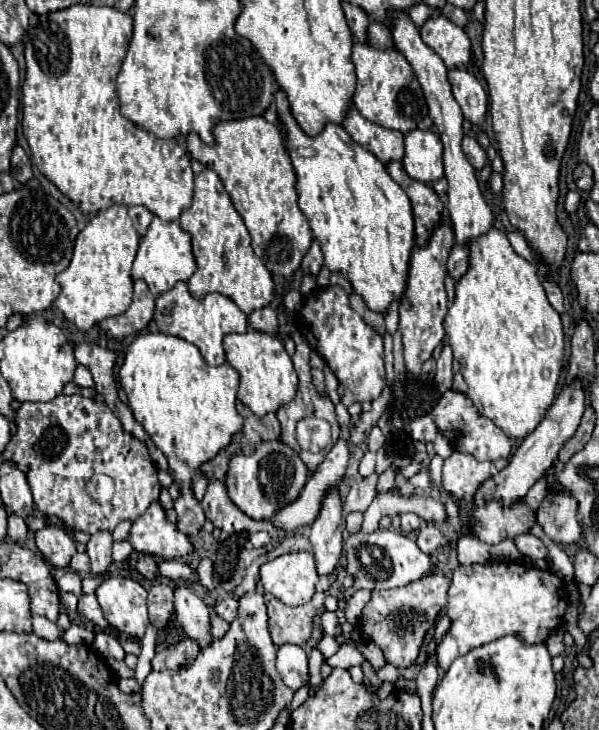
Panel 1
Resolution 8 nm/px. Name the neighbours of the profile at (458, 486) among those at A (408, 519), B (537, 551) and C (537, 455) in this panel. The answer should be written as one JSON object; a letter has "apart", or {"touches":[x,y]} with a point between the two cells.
{"A":"apart","B":"apart","C":{"touches":[480,485]}}

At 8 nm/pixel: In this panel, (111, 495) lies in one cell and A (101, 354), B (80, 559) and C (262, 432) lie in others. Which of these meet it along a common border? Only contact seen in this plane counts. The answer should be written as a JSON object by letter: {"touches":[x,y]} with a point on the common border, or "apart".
{"A":{"touches":[130,433]},"B":"apart","C":"apart"}

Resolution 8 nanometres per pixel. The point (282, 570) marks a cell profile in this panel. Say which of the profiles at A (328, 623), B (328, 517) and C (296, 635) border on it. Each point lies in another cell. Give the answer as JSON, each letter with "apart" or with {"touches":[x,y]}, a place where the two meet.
{"A":"apart","B":{"touches":[315,564]},"C":{"touches":[288,604]}}

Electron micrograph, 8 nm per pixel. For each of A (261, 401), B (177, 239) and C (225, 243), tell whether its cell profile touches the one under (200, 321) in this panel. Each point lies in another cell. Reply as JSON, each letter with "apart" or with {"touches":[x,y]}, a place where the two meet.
{"A":{"touches":[223,339]},"B":{"touches":[170,288]},"C":{"touches":[216,292]}}

